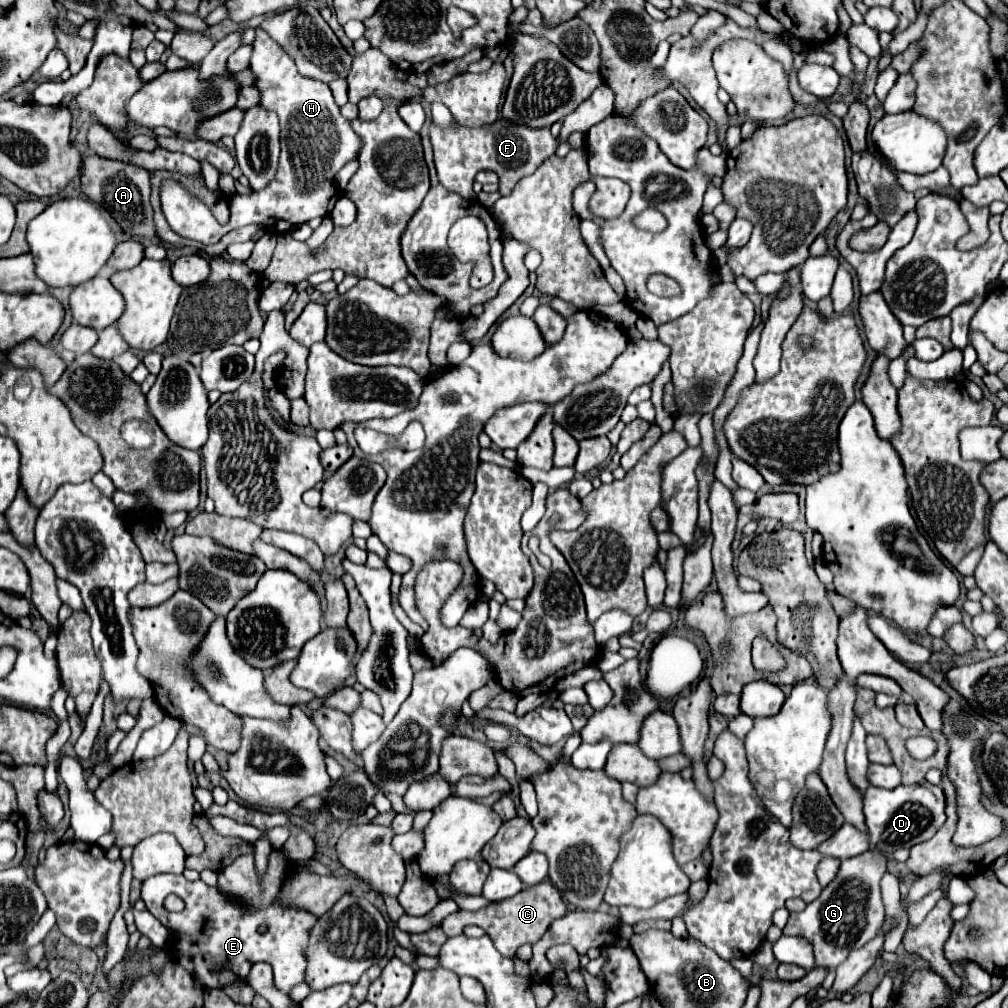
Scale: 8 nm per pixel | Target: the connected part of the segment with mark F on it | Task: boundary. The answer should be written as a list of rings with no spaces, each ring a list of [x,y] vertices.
[[[498,118],[490,126],[460,126],[456,120],[444,130],[430,124],[430,142],[434,150],[434,164],[438,170],[438,180],[448,190],[460,194],[462,198],[474,198],[474,178],[480,170],[492,170],[500,178],[500,192],[508,196],[522,176],[532,174],[546,158],[556,154],[560,140],[552,136],[550,128],[530,130],[528,126],[518,126],[506,118]]]

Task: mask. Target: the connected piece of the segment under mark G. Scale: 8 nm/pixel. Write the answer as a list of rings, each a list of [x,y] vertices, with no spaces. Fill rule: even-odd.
[[[872,848],[860,856],[842,860],[840,872],[822,894],[806,904],[802,912],[792,912],[784,928],[786,936],[802,936],[814,946],[816,968],[840,966],[852,950],[862,948],[876,938],[884,924],[884,906],[880,900],[880,880],[886,874],[886,856]]]

